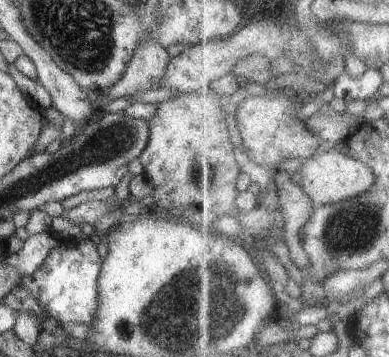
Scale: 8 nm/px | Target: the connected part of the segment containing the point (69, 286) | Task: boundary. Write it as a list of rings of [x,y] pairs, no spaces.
[[[58,236],[59,246],[53,247],[42,265],[31,273],[22,276],[18,287],[26,289],[36,298],[38,305],[57,321],[89,323],[97,308],[97,279],[100,275],[102,258],[98,254],[94,238],[82,236],[78,245],[66,245]]]

